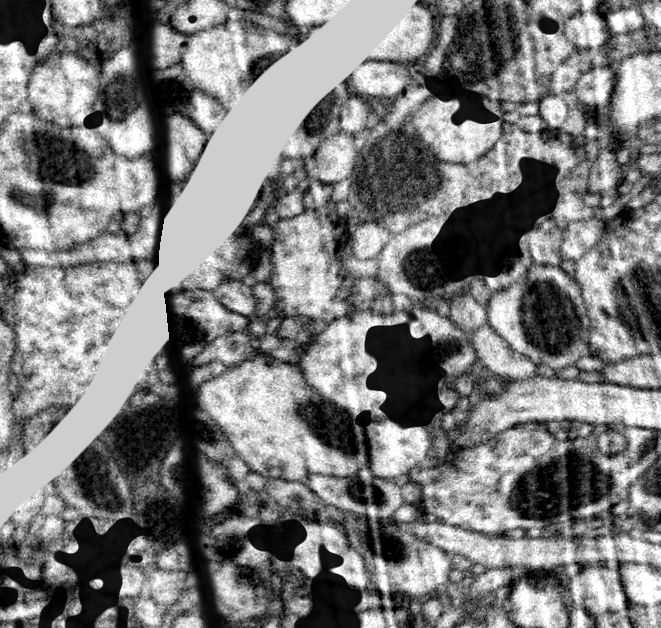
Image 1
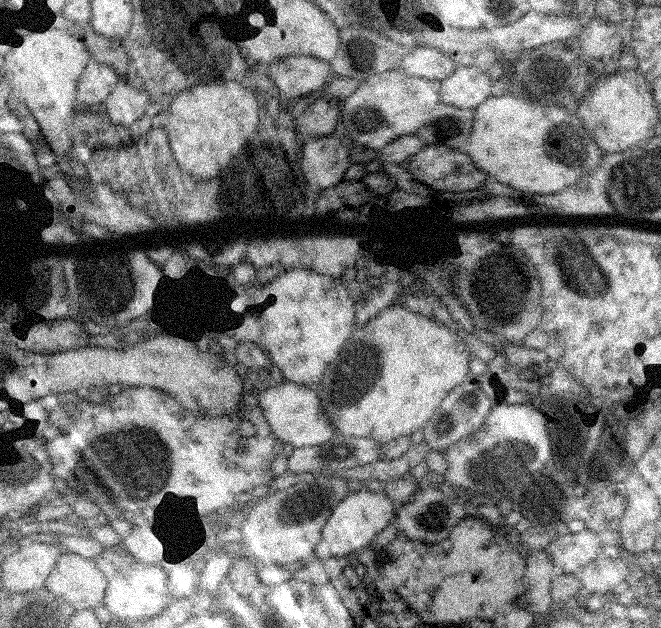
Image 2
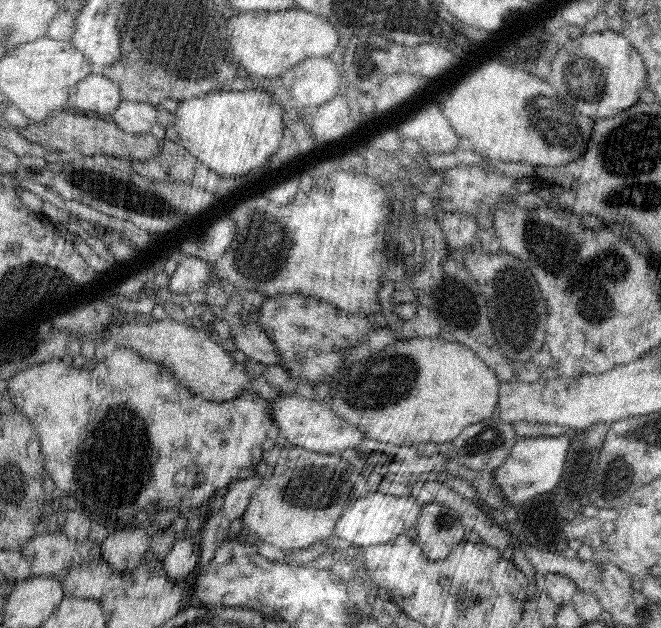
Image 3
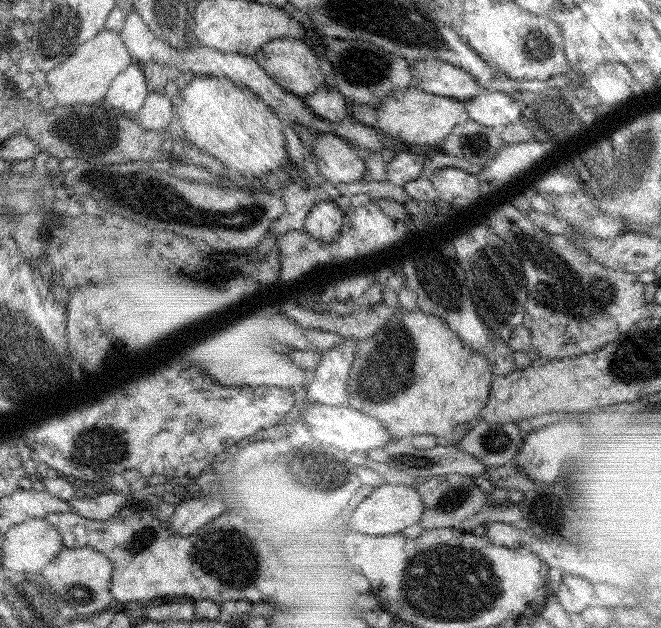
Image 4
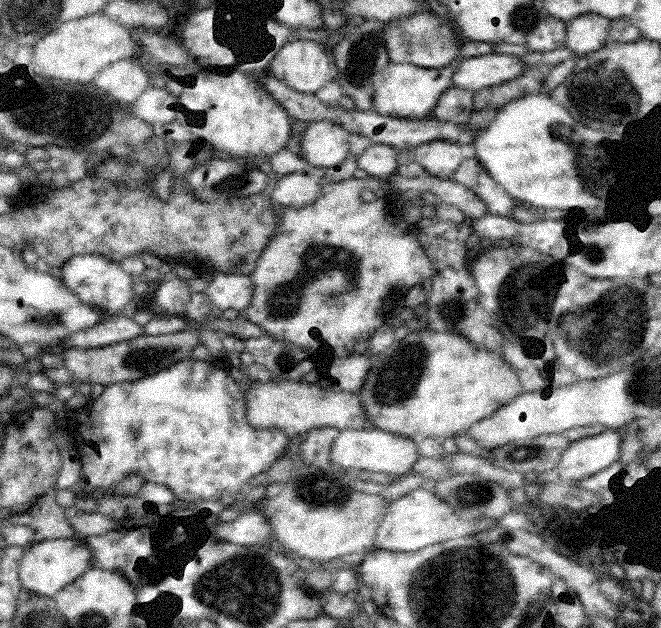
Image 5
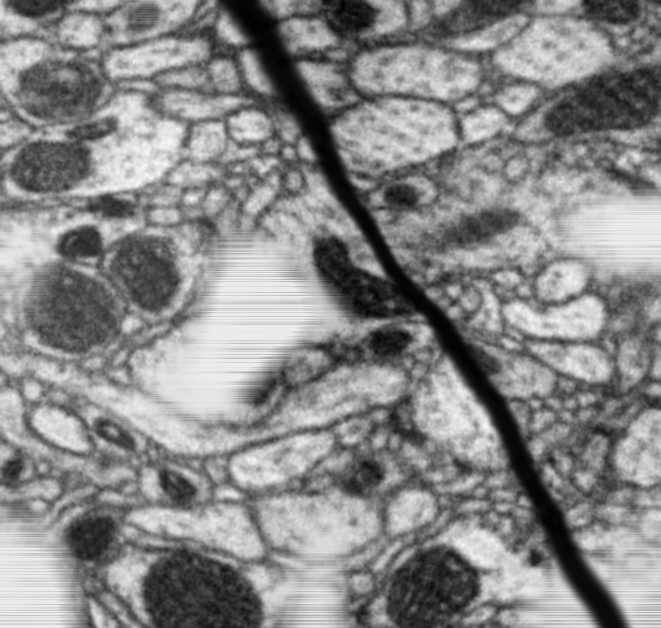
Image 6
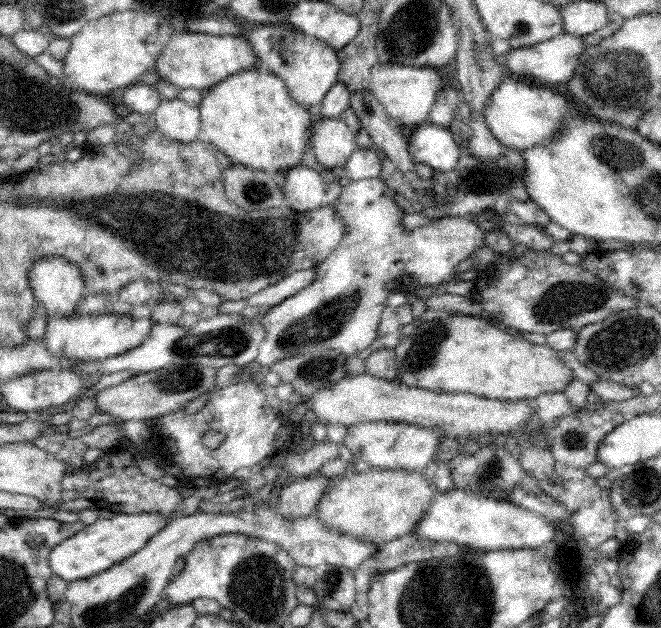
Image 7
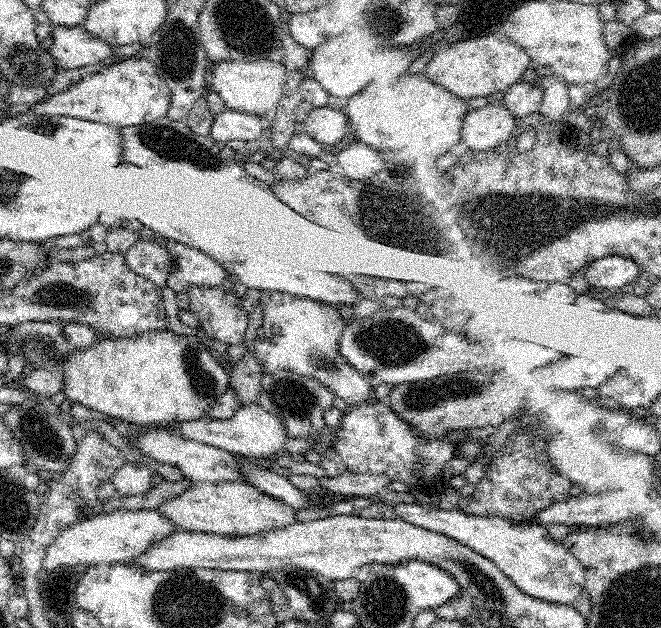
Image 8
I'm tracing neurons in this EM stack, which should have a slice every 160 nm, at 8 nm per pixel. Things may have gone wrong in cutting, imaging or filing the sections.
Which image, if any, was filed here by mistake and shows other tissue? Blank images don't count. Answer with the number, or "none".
none

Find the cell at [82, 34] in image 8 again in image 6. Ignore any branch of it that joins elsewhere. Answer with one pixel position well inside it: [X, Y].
[145, 61]

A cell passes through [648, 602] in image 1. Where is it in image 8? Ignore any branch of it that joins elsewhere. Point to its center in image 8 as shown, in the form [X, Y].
[542, 569]

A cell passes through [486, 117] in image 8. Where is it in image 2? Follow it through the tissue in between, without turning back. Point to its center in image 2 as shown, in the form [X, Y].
[124, 107]

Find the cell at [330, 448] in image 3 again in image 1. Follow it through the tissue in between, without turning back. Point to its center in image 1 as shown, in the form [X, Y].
[397, 445]

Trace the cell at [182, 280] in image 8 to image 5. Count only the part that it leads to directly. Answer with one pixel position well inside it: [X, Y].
[333, 273]

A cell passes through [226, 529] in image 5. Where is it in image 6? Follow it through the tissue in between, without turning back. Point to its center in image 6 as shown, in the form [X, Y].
[404, 511]

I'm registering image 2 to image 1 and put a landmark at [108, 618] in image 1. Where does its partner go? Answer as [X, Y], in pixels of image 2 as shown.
[591, 584]

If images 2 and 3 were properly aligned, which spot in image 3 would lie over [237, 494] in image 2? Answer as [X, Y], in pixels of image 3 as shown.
[219, 484]

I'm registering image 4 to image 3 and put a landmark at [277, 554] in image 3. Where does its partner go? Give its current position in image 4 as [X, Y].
[267, 544]

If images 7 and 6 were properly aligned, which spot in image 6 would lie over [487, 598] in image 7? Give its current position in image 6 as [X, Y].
[162, 591]

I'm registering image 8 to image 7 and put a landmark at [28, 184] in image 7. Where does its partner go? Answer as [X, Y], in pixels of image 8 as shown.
[627, 191]

